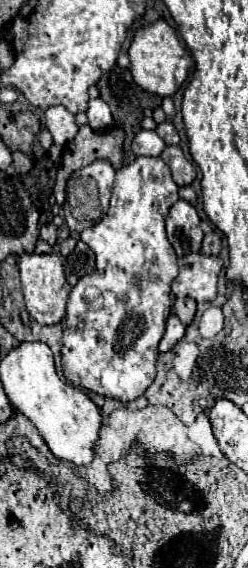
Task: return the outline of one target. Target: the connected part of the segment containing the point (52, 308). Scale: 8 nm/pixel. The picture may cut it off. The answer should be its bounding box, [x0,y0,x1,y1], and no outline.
[18,254,70,324]

